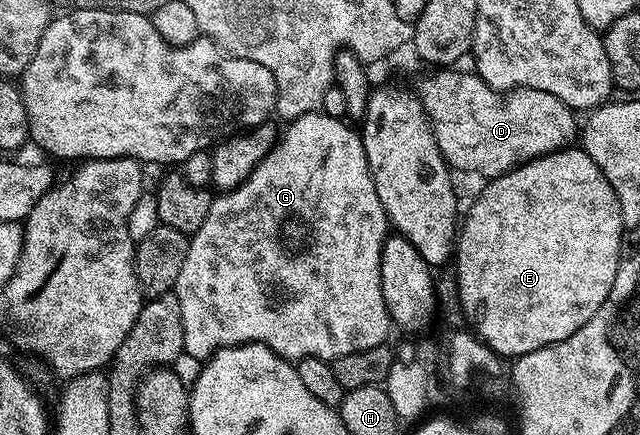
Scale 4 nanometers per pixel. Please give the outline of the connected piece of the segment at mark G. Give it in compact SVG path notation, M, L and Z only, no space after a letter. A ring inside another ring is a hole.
M320 110L290 119L284 125L285 131L283 127L277 142L261 158L259 165L255 165L253 172L238 187L222 191L214 198L203 225L199 225L197 232L190 238L187 261L183 261L183 269L179 269L175 294L183 313L184 352L200 361L208 359L220 347L234 347L240 343L261 343L282 359L290 361L307 357L332 361L343 357L343 353L359 353L363 349L380 347L388 340L385 338L389 335L391 320L383 301L379 261L391 224L383 209L383 201L379 201L379 193L375 193L375 181L367 165L367 153L361 144L361 136L354 128L352 131L348 127L350 124L345 119L336 119Z

